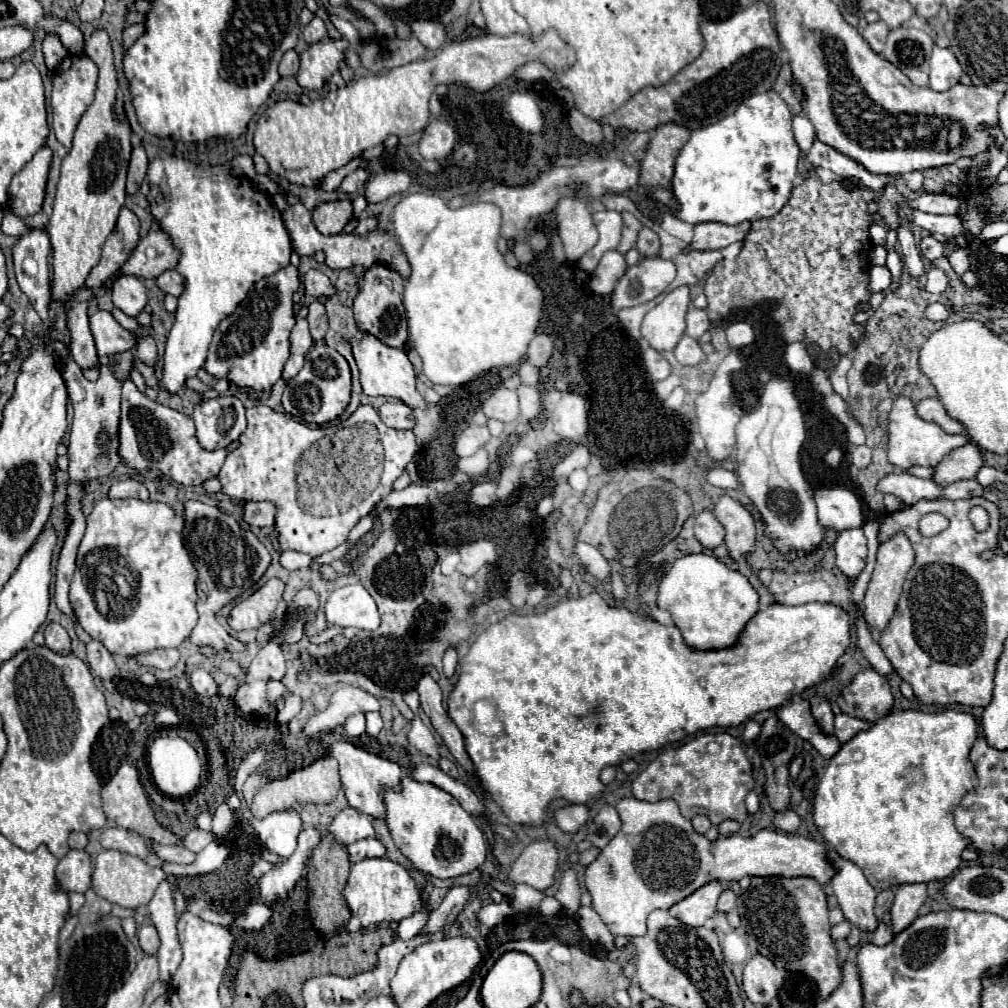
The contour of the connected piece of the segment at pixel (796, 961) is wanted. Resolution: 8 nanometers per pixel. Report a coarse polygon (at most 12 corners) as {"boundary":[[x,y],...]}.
{"boundary":[[752,877],[738,913],[758,951],[840,983],[826,893],[808,877]]}

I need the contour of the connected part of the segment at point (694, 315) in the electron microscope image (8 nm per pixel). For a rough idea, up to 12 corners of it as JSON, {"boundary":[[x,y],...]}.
{"boundary":[[690,307],[686,313],[686,335],[700,339],[710,329],[704,309]]}

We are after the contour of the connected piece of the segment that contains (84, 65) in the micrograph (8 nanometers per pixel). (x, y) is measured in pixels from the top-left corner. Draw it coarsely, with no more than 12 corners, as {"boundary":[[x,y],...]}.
{"boundary":[[68,55],[54,71],[56,139],[70,149],[94,101],[98,67]]}

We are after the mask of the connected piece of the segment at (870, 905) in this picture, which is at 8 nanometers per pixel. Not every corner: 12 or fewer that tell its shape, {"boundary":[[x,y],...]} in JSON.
{"boundary":[[834,851],[830,885],[844,917],[864,933],[878,927],[874,887]]}

